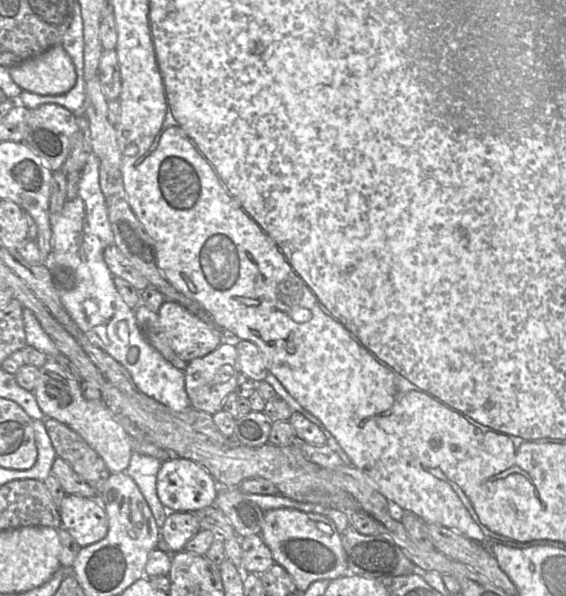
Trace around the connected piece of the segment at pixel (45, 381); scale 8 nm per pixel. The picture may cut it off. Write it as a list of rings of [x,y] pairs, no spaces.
[[[50,360],[39,369],[34,394],[44,417],[55,419],[78,433],[103,459],[111,474],[126,471],[132,456],[132,438],[114,418],[103,400],[89,401],[84,398],[80,381],[57,361]]]

